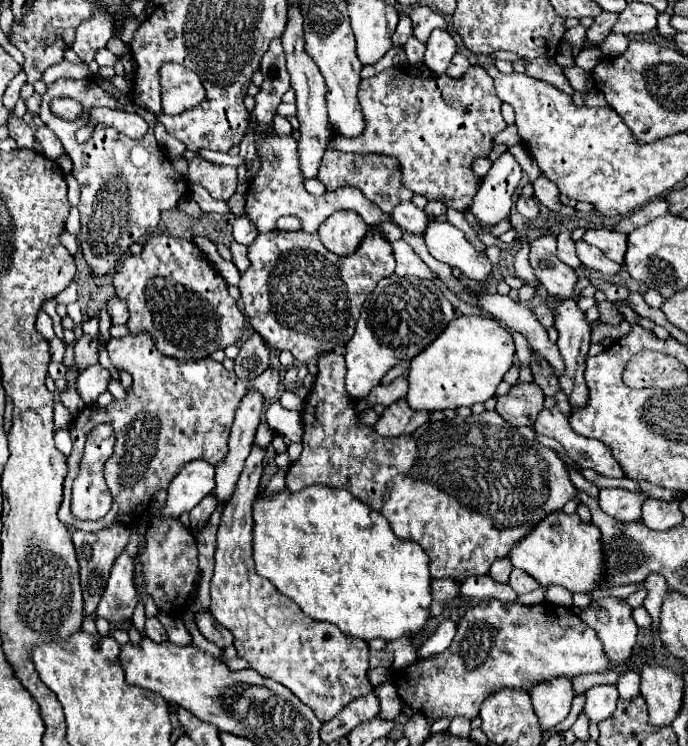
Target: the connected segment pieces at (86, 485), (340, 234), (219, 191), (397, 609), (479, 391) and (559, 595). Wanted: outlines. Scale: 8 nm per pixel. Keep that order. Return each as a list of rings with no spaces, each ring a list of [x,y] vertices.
[[[108,424],[94,426],[94,430],[90,430],[90,434],[88,434],[84,458],[80,462],[80,472],[78,472],[78,476],[74,480],[74,488],[72,488],[72,514],[80,520],[98,520],[100,516],[104,516],[110,510],[112,498],[110,498],[110,490],[104,482],[102,468],[104,468],[106,458],[112,456],[114,444],[116,444],[116,434],[114,434],[112,426],[108,426]]]
[[[340,210],[332,214],[318,230],[322,244],[340,256],[348,256],[356,250],[356,244],[364,238],[368,232],[368,224],[362,222],[362,218],[352,210]]]
[[[198,154],[190,160],[188,178],[202,184],[216,200],[228,200],[236,192],[236,168],[208,162]]]
[[[310,486],[304,488],[302,492],[290,494],[288,490],[282,490],[280,494],[276,494],[274,498],[266,498],[264,492],[258,492],[256,502],[254,502],[254,562],[256,562],[256,572],[264,578],[268,578],[284,596],[292,598],[304,614],[308,614],[314,620],[322,620],[322,622],[332,622],[336,624],[346,636],[356,636],[362,640],[372,640],[372,638],[382,638],[386,642],[398,640],[402,636],[416,636],[422,634],[428,620],[430,620],[430,604],[432,604],[432,576],[428,570],[428,554],[420,548],[420,544],[412,542],[412,540],[400,540],[394,538],[388,520],[372,510],[370,506],[366,506],[364,502],[360,502],[358,498],[354,498],[348,490],[338,490],[338,488],[328,488],[328,486]]]
[[[458,316],[428,350],[422,350],[410,362],[408,404],[414,410],[432,412],[486,402],[494,396],[504,374],[514,366],[514,354],[514,338],[498,320],[488,316]]]
[[[548,586],[546,594],[544,594],[544,600],[552,602],[552,604],[558,604],[558,606],[568,606],[568,608],[572,606],[572,594],[566,592],[560,586]]]

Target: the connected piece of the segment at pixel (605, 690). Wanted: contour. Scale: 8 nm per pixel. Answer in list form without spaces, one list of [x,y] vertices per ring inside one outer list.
[[[614,684],[592,686],[586,692],[584,712],[590,718],[590,722],[602,722],[614,714],[616,700],[618,700],[618,690]]]

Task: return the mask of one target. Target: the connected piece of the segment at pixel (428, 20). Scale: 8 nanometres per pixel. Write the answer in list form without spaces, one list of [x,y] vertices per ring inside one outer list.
[[[430,6],[412,8],[410,18],[412,18],[412,24],[414,24],[414,36],[420,42],[426,42],[434,28],[446,28],[446,20],[442,18],[442,14],[438,14]]]

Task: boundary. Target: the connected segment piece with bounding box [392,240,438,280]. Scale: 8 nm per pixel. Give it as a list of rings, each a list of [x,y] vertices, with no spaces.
[[[402,240],[392,242],[394,258],[396,258],[396,274],[398,276],[418,276],[424,280],[438,280],[438,276],[416,256],[416,252],[404,244]]]

